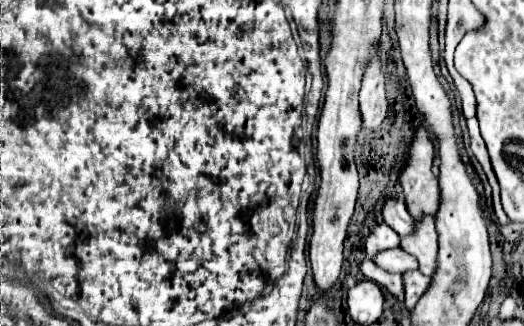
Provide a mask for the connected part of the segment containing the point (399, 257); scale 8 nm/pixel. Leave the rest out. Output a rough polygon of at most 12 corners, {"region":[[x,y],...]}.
{"region":[[401,248],[375,254],[373,262],[387,272],[407,272],[419,266]]}

